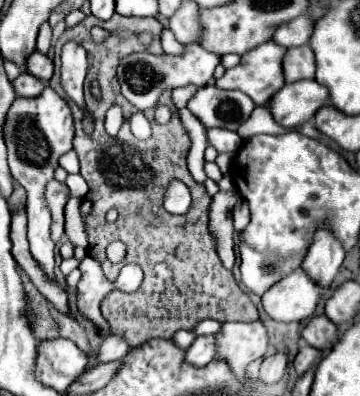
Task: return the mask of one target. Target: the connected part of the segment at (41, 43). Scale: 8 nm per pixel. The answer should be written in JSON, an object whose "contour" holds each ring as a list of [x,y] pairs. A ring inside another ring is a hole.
{"contour":[[[45,22],[40,27],[38,33],[36,41],[36,50],[43,54],[47,54],[51,46],[51,39],[52,39],[52,27],[48,22]]]}

